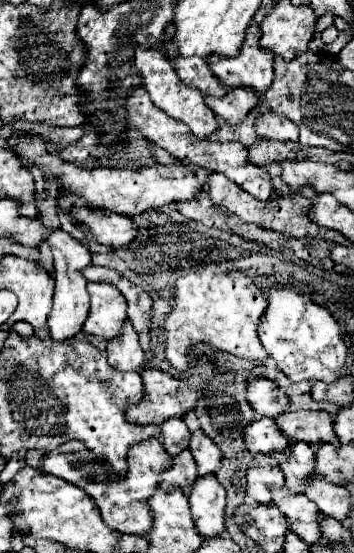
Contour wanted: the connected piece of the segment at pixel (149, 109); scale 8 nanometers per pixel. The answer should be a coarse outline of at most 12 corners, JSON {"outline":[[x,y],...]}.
{"outline":[[130,91],[128,125],[176,159],[224,173],[260,201],[278,199],[242,143],[200,141]]}

